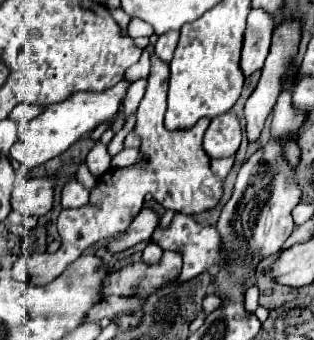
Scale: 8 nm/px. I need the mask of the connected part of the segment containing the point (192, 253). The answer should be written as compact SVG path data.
M177 213L173 217L169 229L159 229L157 227L157 231L153 233L151 241L157 243L163 249L177 249L177 251L183 253L183 271L181 271L181 275L173 283L169 283L169 287L183 283L187 279L193 279L201 271L213 269L215 263L219 261L219 233L217 233L217 229L211 227L211 225L199 225L191 215Z

